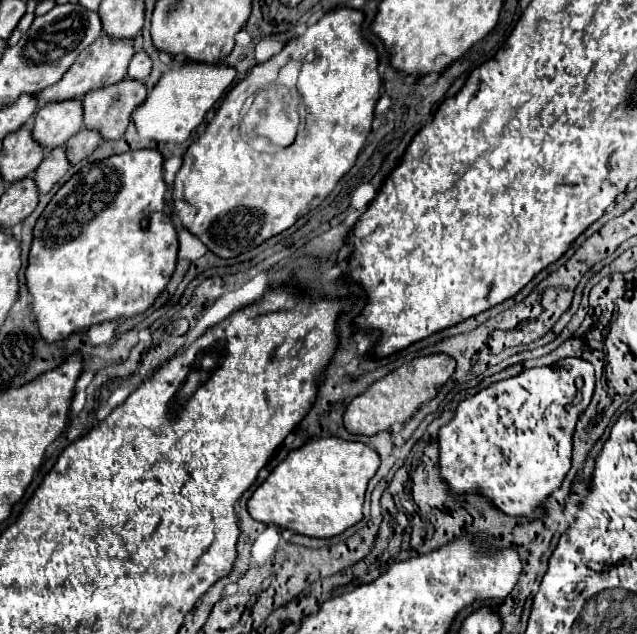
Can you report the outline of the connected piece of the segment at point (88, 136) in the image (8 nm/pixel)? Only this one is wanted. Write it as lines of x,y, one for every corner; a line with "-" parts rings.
88,129
78,131
78,133
66,143
68,163
70,163
70,165
76,165
76,163
84,161
84,159
98,147
100,141
102,141
102,137
100,137
98,131
88,131

